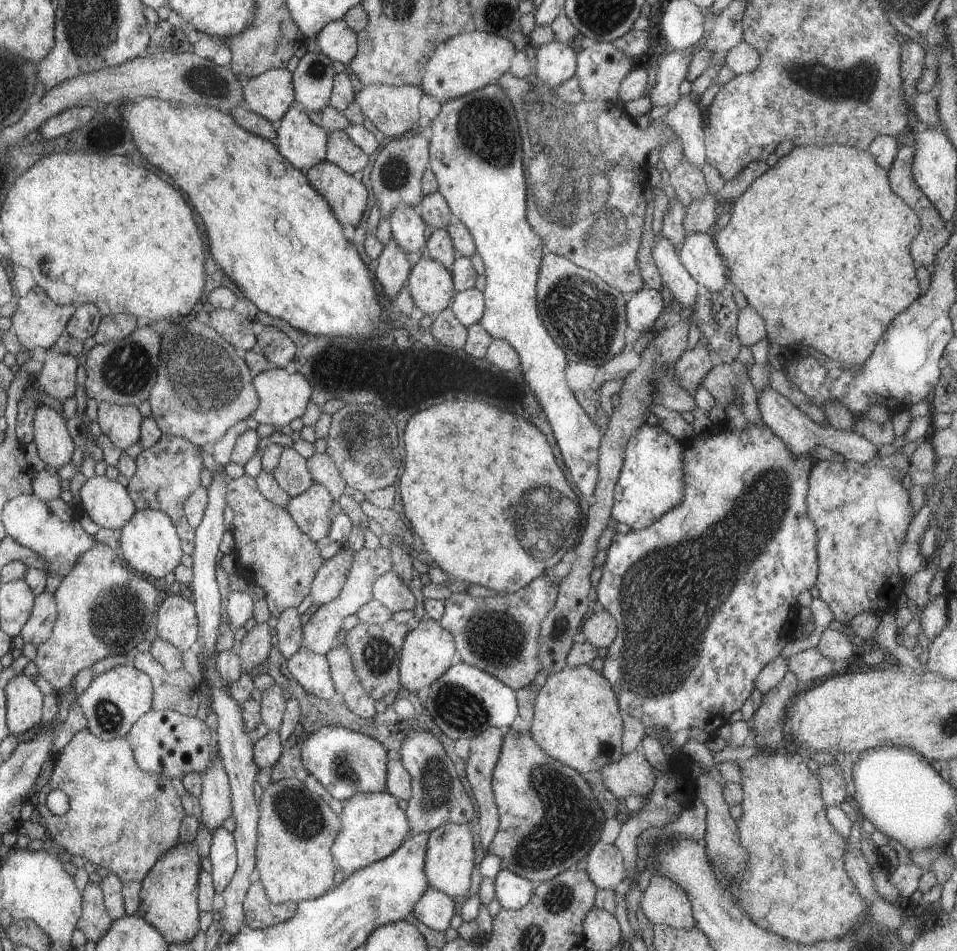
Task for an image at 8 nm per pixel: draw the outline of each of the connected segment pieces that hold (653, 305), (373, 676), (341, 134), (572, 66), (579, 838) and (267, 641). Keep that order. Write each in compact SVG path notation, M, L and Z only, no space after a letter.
M644 287L626 303L627 325L639 335L648 336L654 330L654 322L665 312L660 291Z
M392 619L383 624L368 625L359 623L352 630L348 630L344 646L351 652L354 660L355 674L364 688L364 692L374 701L382 700L390 692L398 692L401 688L399 682L400 650L406 634L414 624L397 624Z
M330 131L326 136L326 158L348 174L356 174L368 166L367 155L344 131Z
M554 40L540 46L533 61L533 72L539 84L551 90L575 76L577 53L572 47Z
M507 729L499 759L493 768L492 784L499 812L499 829L486 853L498 856L502 869L511 870L530 882L543 883L586 859L590 849L600 840L602 824L607 818L592 787L577 770L542 751L529 731L521 733L516 729Z
M258 623L243 639L243 649L238 652L243 670L257 668L270 655L274 643L274 632L268 623Z

